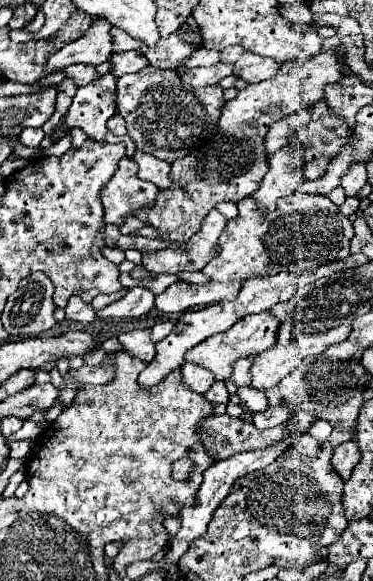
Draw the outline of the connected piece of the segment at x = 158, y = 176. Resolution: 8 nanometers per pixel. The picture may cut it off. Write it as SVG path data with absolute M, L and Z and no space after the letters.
M137 150L133 158L139 164L139 178L141 180L149 180L161 190L165 190L165 186L169 186L169 168L171 168L169 162L155 158L151 154L145 154L141 150Z

